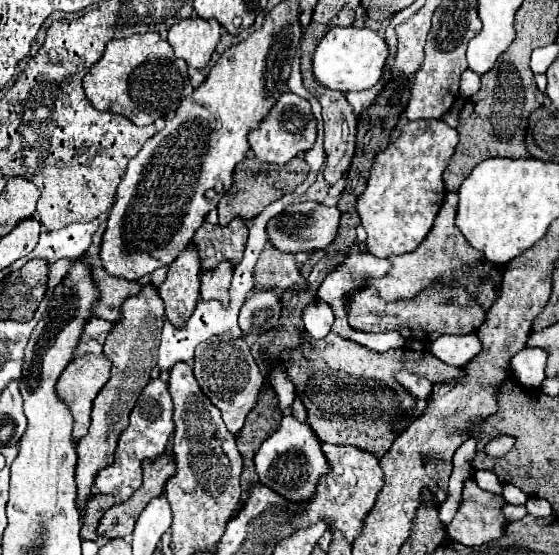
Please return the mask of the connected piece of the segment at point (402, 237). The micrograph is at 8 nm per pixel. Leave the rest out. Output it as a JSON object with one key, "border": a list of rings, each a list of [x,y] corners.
{"border":[[[438,119],[408,121],[400,137],[374,157],[366,191],[358,199],[362,227],[368,233],[366,249],[374,257],[392,257],[414,251],[430,233],[432,221],[440,211],[446,189],[442,173],[458,145],[454,127]]]}

